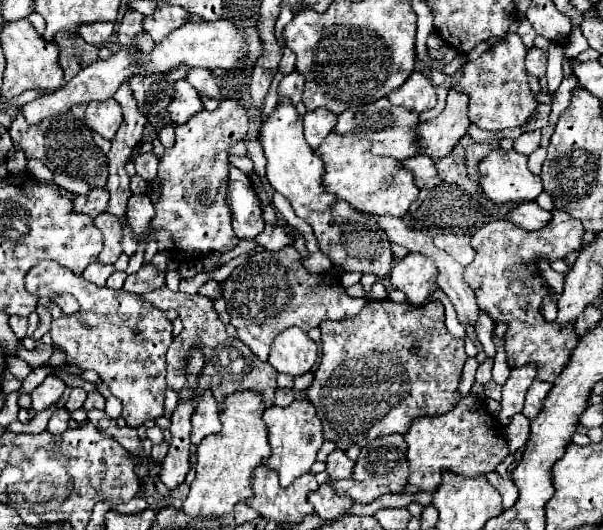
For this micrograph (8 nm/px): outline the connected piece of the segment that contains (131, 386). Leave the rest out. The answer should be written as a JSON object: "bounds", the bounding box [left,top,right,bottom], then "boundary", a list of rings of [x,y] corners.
{"bounds":[25,261,173,427],"boundary":[[[39,261],[25,275],[25,287],[39,299],[53,299],[57,295],[73,295],[79,303],[79,311],[67,317],[59,317],[51,323],[51,339],[67,355],[67,363],[79,369],[93,369],[101,375],[109,391],[123,403],[123,419],[127,427],[141,427],[149,419],[163,415],[165,395],[165,353],[173,341],[171,321],[167,315],[139,295],[123,289],[97,287],[77,277],[73,271],[61,267],[57,261]]]}

